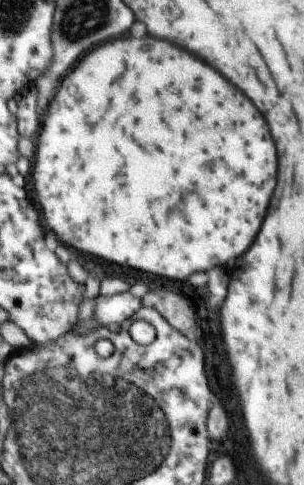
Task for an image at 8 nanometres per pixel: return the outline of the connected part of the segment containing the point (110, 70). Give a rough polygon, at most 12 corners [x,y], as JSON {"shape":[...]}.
{"shape":[[152,36],[64,78],[44,226],[186,280],[254,244],[268,122]]}

